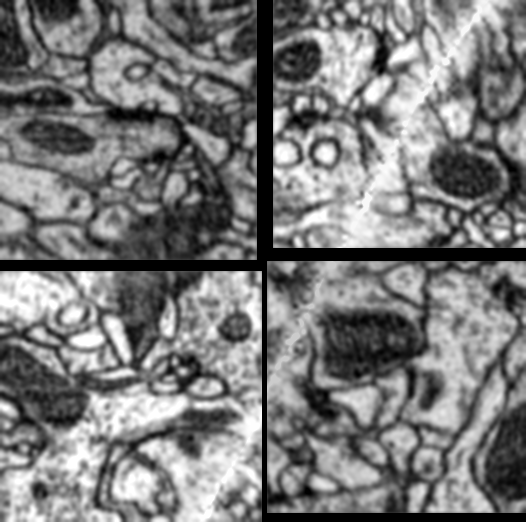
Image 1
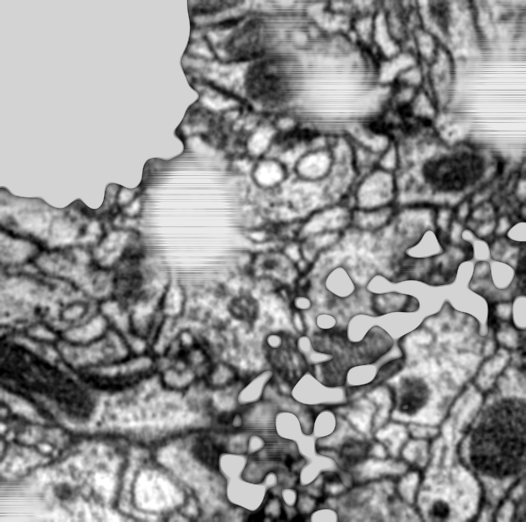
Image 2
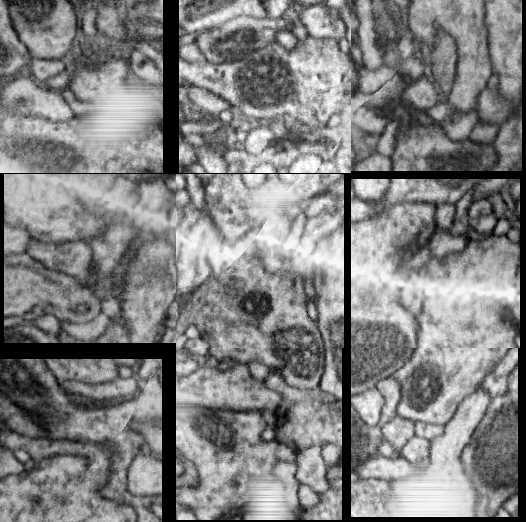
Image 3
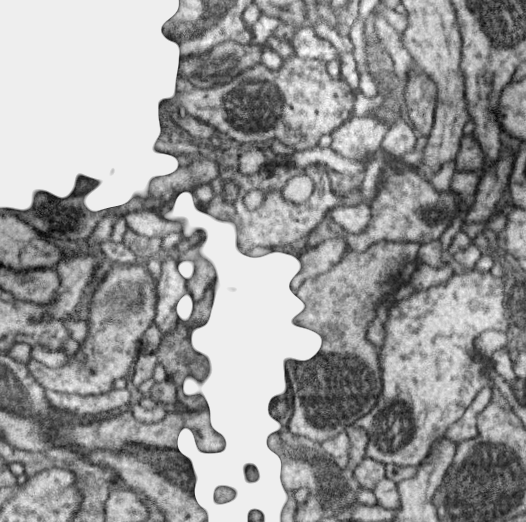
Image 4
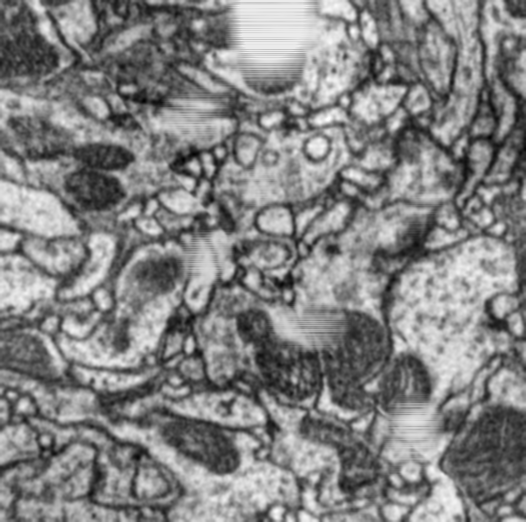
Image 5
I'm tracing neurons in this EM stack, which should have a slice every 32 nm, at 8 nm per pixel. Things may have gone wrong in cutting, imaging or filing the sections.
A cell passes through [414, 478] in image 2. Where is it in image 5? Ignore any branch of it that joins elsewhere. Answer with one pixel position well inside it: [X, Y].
[394, 514]

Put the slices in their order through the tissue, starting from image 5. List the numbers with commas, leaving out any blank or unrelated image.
5, 4, 3, 2, 1

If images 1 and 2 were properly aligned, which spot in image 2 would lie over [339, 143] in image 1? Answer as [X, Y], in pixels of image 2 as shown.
[330, 153]

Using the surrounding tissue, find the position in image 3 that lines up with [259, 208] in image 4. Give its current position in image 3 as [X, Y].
[258, 185]

